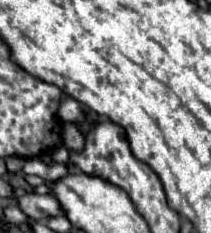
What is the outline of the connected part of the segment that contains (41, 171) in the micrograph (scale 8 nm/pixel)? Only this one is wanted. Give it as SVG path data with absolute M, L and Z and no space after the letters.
M32 159L26 161L22 171L26 175L37 175L45 181L49 180L50 169L39 159Z

